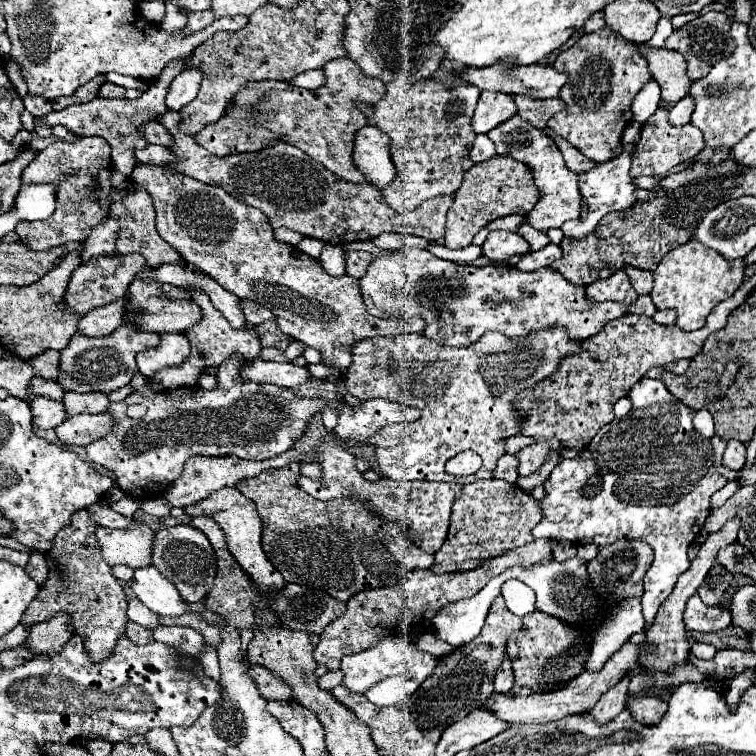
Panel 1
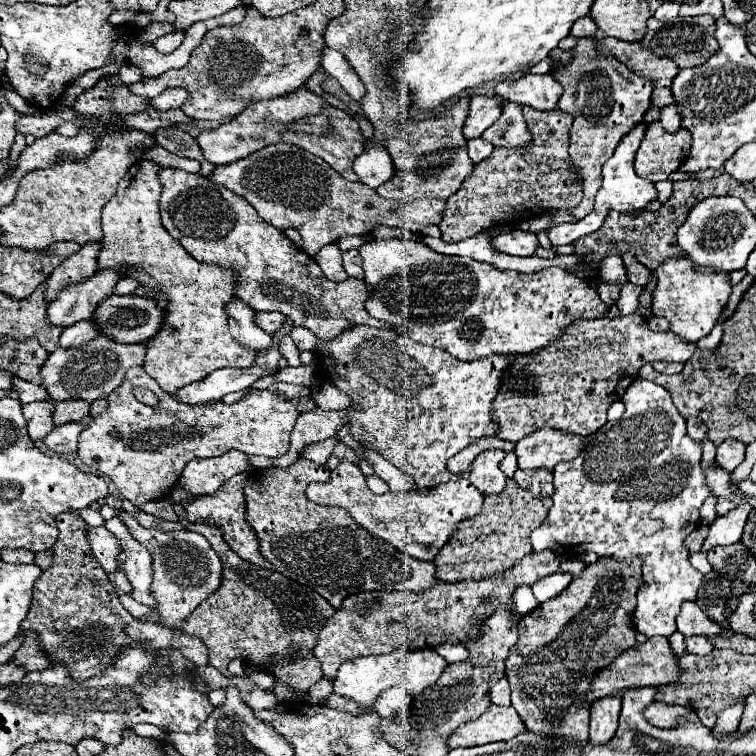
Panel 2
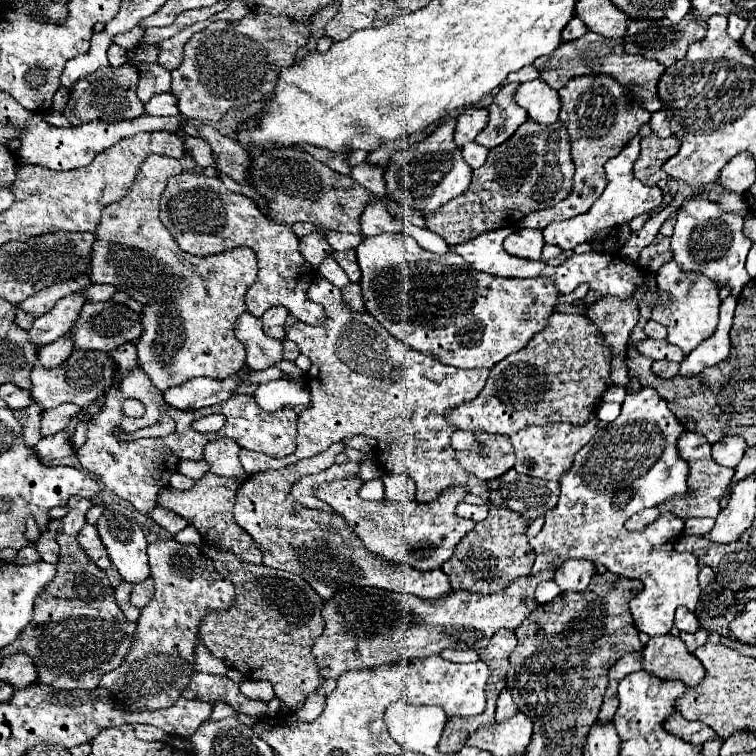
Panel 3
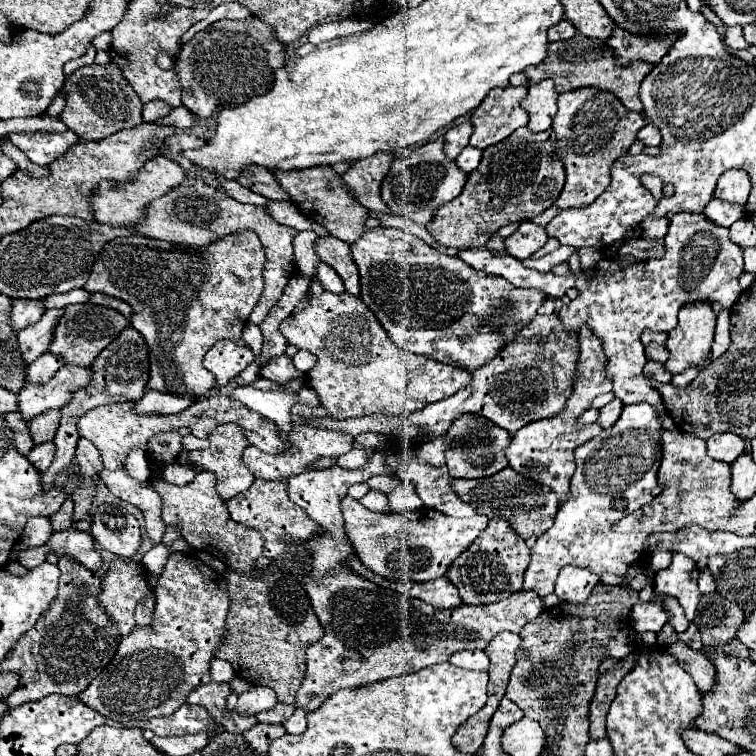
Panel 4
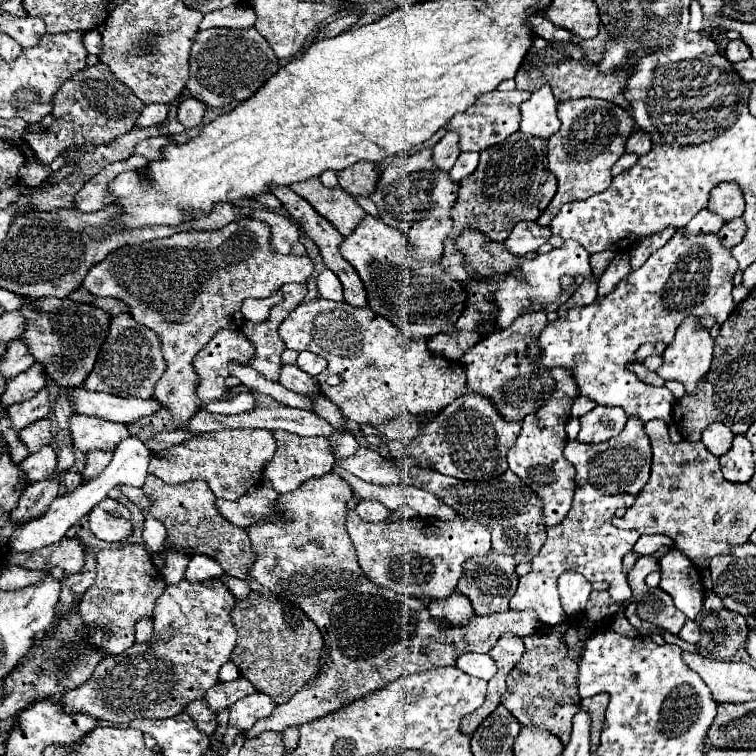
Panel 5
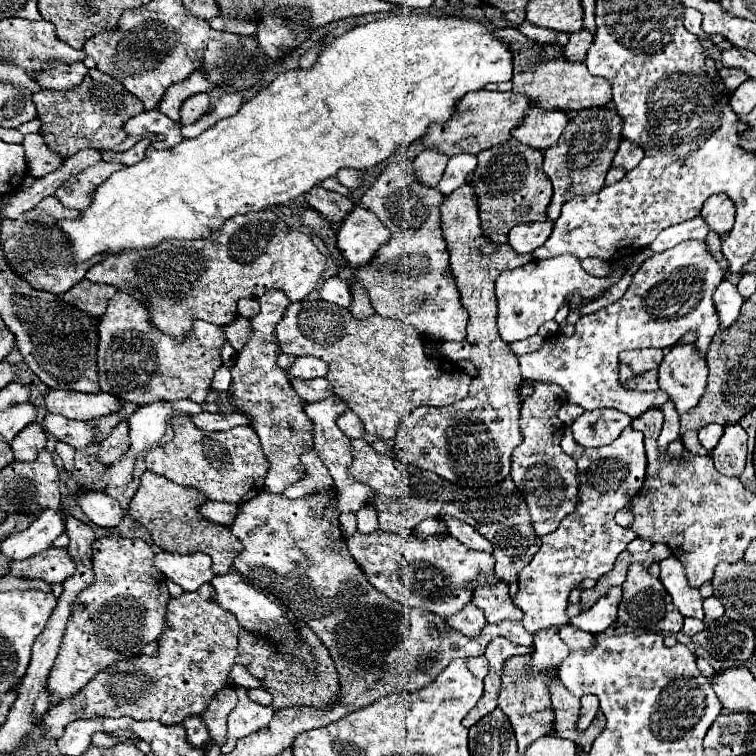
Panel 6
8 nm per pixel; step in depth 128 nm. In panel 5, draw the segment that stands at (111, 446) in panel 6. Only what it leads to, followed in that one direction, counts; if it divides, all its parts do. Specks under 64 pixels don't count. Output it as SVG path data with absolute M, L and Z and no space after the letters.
M92 450L86 452L86 462L84 462L84 470L80 472L82 482L88 482L92 478L96 478L112 460L112 452L102 452L102 450Z

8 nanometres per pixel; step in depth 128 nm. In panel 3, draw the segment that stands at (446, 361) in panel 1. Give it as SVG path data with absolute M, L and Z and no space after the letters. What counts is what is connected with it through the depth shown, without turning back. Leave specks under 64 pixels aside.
M316 278L308 290L308 298L312 302L318 302L328 312L328 320L322 326L308 326L302 322L296 322L290 326L286 338L296 342L300 352L306 354L312 360L312 366L306 374L306 384L312 396L310 406L298 416L298 436L296 436L296 452L288 458L271 458L260 452L252 450L240 450L240 464L246 470L246 474L256 474L264 470L276 470L290 464L296 464L302 458L316 456L334 442L340 442L346 436L362 434L368 438L374 438L377 442L377 461L388 470L398 474L408 474L416 482L416 498L420 502L434 500L440 492L444 492L448 486L462 484L472 494L480 498L490 496L488 480L480 480L472 476L470 472L462 470L460 464L454 458L454 448L450 444L450 436L456 430L446 420L446 412L474 400L490 374L488 368L474 368L474 370L462 370L454 366L444 366L440 360L432 356L424 356L416 352L414 348L408 348L406 344L400 344L394 336L390 336L384 326L380 326L378 320L374 320L368 312L352 312L342 300L342 294L336 286L332 286L324 278Z

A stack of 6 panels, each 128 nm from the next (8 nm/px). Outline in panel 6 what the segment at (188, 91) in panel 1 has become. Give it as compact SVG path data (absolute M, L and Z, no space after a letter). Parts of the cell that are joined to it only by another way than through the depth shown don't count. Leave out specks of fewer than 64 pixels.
M144 110L142 114L130 118L124 124L126 134L130 136L144 136L144 134L162 134L170 140L170 146L176 146L182 142L180 136L180 124L172 122L168 116L164 116L160 110Z

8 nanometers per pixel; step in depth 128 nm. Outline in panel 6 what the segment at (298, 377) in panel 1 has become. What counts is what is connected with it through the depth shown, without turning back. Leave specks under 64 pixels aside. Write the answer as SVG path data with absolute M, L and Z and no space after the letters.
M50 390L46 396L46 408L52 414L62 414L74 420L94 420L108 414L116 414L122 408L122 400L112 394L82 394L72 390Z

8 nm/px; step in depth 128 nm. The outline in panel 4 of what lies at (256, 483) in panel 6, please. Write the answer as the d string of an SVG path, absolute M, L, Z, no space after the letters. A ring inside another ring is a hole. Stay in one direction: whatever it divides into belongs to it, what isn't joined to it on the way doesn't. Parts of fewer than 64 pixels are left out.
M254 232L230 234L206 248L176 246L164 240L132 234L126 238L110 240L102 248L96 264L92 266L84 290L116 296L134 308L130 322L146 340L150 352L148 388L170 392L170 394L204 396L212 388L216 388L216 378L202 364L204 354L218 340L232 340L236 344L246 344L242 340L242 330L248 324L248 316L256 306L264 288L264 280L262 280L264 260L266 256L262 244ZM224 424L224 426L216 428L216 432L212 432L212 434L208 436L208 440L210 440L210 448L188 452L190 460L194 460L196 464L200 464L204 470L216 474L216 480L218 480L218 482L216 482L216 490L218 490L218 494L220 494L224 500L230 500L230 498L234 498L236 494L248 490L250 484L254 482L254 476L252 476L252 472L242 464L242 452L244 452L246 446L250 446L248 440L246 440L246 436L244 436L244 432L242 432L240 428L236 428L236 424ZM168 464L168 466L164 466L164 468L158 472L158 476L160 476L162 480L172 482L172 484L176 484L176 486L186 486L186 484L190 484L196 474L198 474L196 470L192 470L192 468L182 468L182 466L178 466L178 464Z

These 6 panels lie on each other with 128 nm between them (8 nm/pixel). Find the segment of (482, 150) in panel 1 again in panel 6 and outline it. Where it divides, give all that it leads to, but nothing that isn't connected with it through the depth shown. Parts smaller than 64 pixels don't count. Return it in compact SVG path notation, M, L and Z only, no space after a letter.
M460 154L460 156L452 156L448 166L446 166L446 172L438 184L438 190L442 194L450 194L454 192L456 188L460 188L468 176L476 170L476 156L472 154Z

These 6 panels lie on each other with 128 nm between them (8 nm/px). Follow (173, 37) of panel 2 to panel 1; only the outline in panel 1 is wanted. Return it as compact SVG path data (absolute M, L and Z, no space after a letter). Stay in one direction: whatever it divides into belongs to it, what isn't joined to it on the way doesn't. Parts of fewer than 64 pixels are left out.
M206 10L206 12L188 12L188 30L192 30L192 32L202 30L202 28L210 26L214 20L216 20L216 16L214 16L212 10Z

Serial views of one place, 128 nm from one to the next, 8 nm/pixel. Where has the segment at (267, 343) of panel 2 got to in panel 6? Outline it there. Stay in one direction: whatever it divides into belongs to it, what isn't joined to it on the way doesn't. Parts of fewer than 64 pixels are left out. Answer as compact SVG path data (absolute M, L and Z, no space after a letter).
M316 378L316 380L290 380L292 388L298 392L298 396L304 402L318 402L318 400L326 400L330 398L332 386L326 378Z

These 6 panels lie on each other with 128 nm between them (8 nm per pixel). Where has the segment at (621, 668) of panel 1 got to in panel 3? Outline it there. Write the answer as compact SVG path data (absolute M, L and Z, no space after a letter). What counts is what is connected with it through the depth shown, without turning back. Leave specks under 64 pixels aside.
M672 634L650 638L642 652L642 670L660 680L680 680L686 686L696 686L704 678L700 660Z

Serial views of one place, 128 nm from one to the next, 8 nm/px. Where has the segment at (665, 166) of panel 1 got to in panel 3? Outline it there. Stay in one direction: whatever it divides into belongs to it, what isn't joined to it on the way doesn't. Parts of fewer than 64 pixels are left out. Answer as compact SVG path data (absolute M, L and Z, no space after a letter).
M650 134L650 136L642 138L642 150L634 164L634 176L648 186L656 186L660 178L667 177L662 170L662 164L676 154L676 150L678 150L676 146L680 148L678 136L658 138L658 136Z

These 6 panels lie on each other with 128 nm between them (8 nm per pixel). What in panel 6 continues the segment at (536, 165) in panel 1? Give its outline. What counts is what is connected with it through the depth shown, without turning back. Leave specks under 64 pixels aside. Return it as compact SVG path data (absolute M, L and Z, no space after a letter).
M488 90L468 92L458 104L458 114L444 124L432 124L422 142L428 148L440 148L440 152L444 152L446 156L478 154L508 140L510 132L524 118L526 108L528 108L528 99L522 94Z

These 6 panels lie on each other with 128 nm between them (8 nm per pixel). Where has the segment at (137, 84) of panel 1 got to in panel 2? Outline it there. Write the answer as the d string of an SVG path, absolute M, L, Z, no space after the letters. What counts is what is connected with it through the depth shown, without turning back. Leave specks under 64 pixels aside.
M122 66L122 68L118 70L118 76L120 76L120 80L122 80L126 86L130 86L130 84L134 84L134 82L138 82L138 80L142 78L142 74L140 74L140 70L138 70L136 66Z

